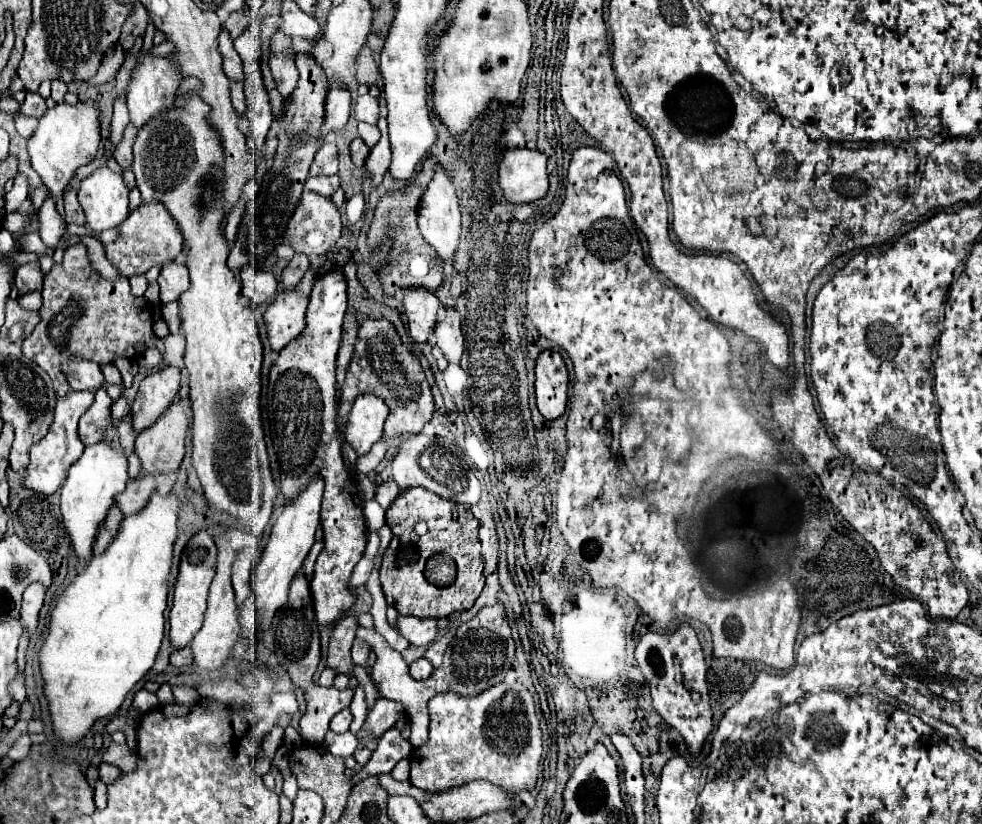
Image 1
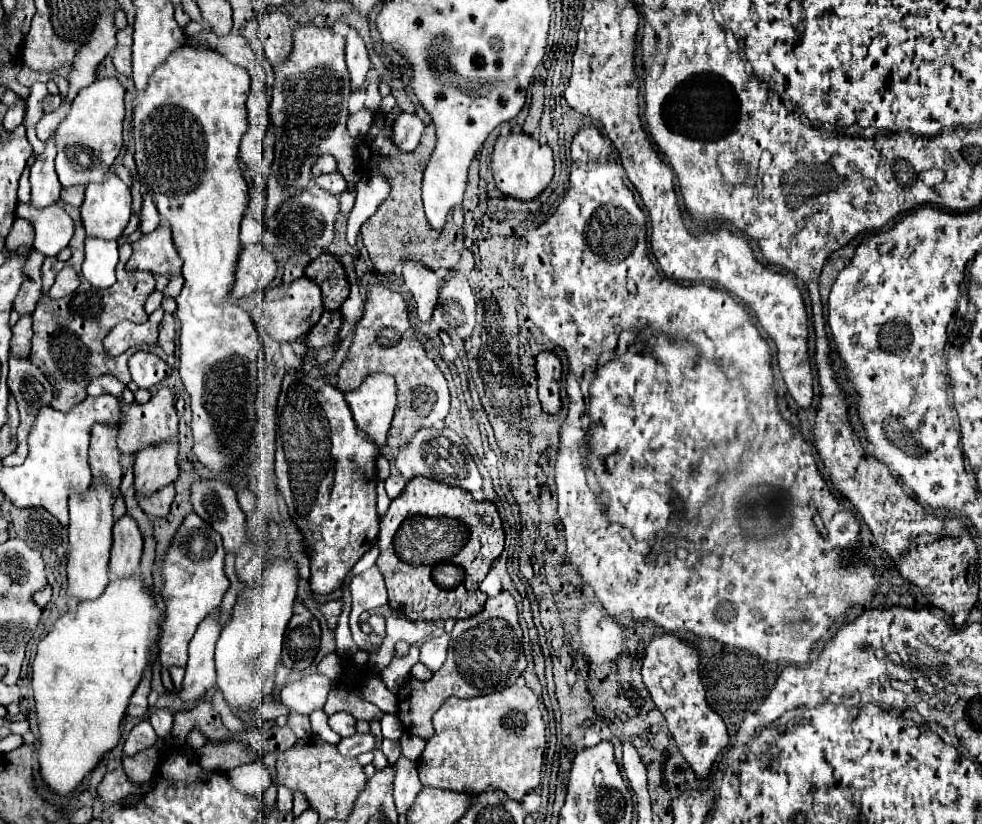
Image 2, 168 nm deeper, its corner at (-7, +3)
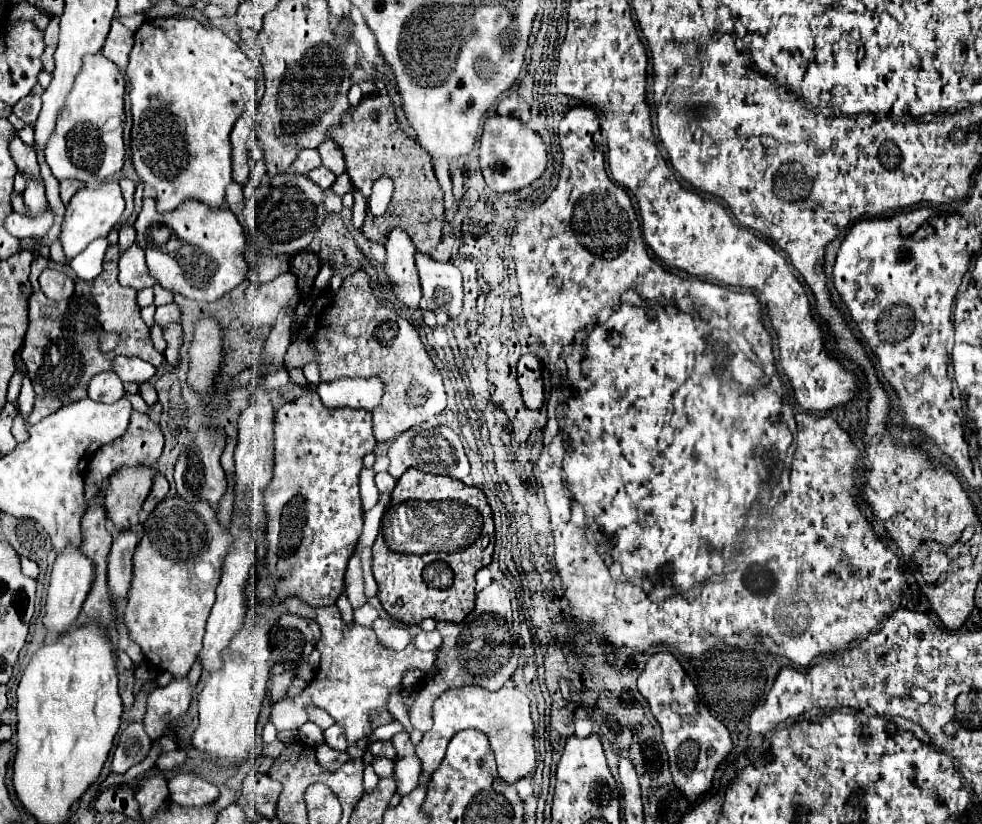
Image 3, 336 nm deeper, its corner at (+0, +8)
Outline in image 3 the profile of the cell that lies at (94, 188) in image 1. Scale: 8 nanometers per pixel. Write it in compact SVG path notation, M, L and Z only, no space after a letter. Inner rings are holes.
M107 181L97 187L83 187L81 191L77 191L65 209L65 221L61 229L61 243L67 259L73 259L77 253L81 253L93 239L107 237L107 233L117 223L121 223L123 211L125 211L125 201L117 181Z

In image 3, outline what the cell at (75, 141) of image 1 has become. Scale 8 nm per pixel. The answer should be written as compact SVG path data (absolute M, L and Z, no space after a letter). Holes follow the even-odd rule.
M101 53L83 59L83 69L75 79L63 115L59 115L55 133L45 149L45 159L55 179L101 181L123 167L123 93L125 81L113 61L105 59ZM67 159L71 163L67 163Z

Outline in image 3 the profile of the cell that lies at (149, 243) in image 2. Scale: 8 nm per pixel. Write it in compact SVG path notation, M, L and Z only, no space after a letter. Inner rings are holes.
M133 243L119 257L119 283L127 287L135 287L137 291L157 285L145 263L145 249L139 247L137 243Z

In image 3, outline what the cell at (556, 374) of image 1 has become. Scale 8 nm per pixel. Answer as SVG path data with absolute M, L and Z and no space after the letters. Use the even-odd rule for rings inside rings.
M523 355L517 363L517 381L523 393L523 401L529 409L539 409L545 401L541 365L535 355Z

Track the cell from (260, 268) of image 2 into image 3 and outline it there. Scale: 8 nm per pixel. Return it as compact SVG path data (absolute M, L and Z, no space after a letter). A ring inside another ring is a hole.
M145 197L135 229L137 243L145 249L151 275L173 293L195 301L217 301L235 289L249 273L251 265L245 257L247 235L227 207L213 211L203 203L187 201L187 205L181 205L175 213L161 215L155 211L155 201Z

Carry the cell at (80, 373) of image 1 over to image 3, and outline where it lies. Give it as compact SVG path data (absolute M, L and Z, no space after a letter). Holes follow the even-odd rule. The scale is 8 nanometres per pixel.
M113 371L95 375L95 377L91 379L87 391L89 391L89 399L101 401L101 403L115 403L115 401L119 401L119 399L123 397L123 393L125 393L121 379L119 379Z

